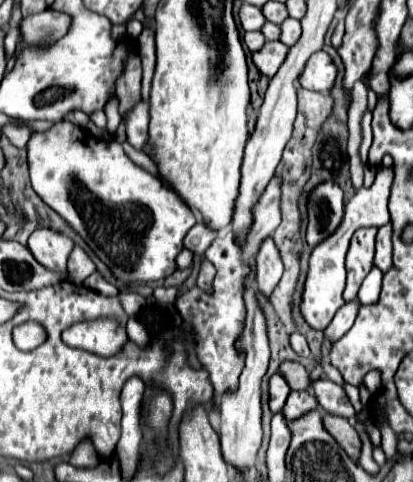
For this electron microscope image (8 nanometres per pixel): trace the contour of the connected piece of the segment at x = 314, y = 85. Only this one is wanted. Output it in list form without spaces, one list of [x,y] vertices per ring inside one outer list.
[[[317,51],[309,57],[303,73],[299,75],[299,85],[309,91],[329,93],[337,75],[337,67],[325,51]]]

